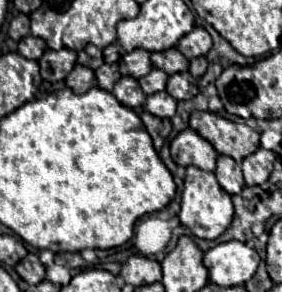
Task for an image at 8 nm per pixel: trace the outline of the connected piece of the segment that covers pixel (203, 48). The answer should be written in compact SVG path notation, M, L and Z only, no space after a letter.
M195 27L191 33L187 33L177 49L187 57L187 59L195 59L199 55L207 55L207 51L211 49L211 35L203 29L203 27Z

